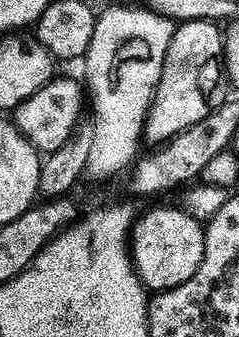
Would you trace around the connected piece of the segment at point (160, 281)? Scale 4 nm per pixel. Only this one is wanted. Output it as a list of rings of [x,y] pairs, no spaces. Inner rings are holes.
[[[155,208],[133,232],[135,271],[143,287],[152,293],[167,292],[170,288],[189,282],[199,272],[207,257],[207,233],[204,225],[179,208]],[[183,211],[183,212],[182,212]]]

